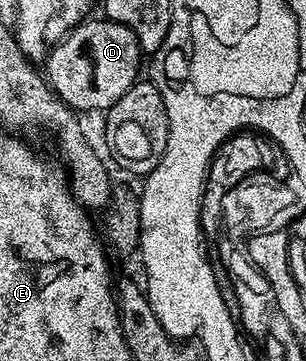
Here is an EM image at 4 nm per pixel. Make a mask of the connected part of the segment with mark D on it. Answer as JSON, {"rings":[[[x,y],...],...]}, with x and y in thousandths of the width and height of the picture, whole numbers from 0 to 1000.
{"rings":[[[337,44],[307,50],[225,83],[160,136],[157,158],[137,175],[157,235],[216,291],[252,310],[346,310],[386,274],[412,266],[418,247],[461,213],[464,141],[438,89]]]}

